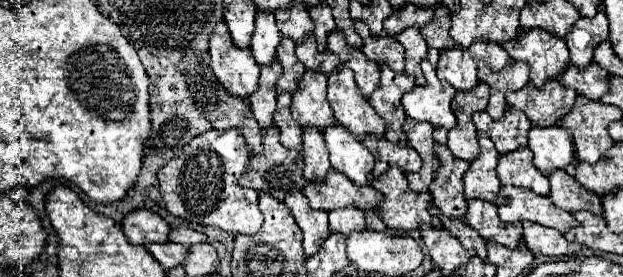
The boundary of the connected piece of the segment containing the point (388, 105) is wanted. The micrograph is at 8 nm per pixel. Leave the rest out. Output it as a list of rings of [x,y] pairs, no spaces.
[[[382,67],[380,87],[372,93],[368,99],[370,105],[376,109],[376,113],[386,121],[386,139],[394,145],[408,145],[406,133],[404,133],[404,119],[406,113],[402,109],[402,95],[410,93],[416,87],[414,79],[406,73],[394,73],[388,67]]]

